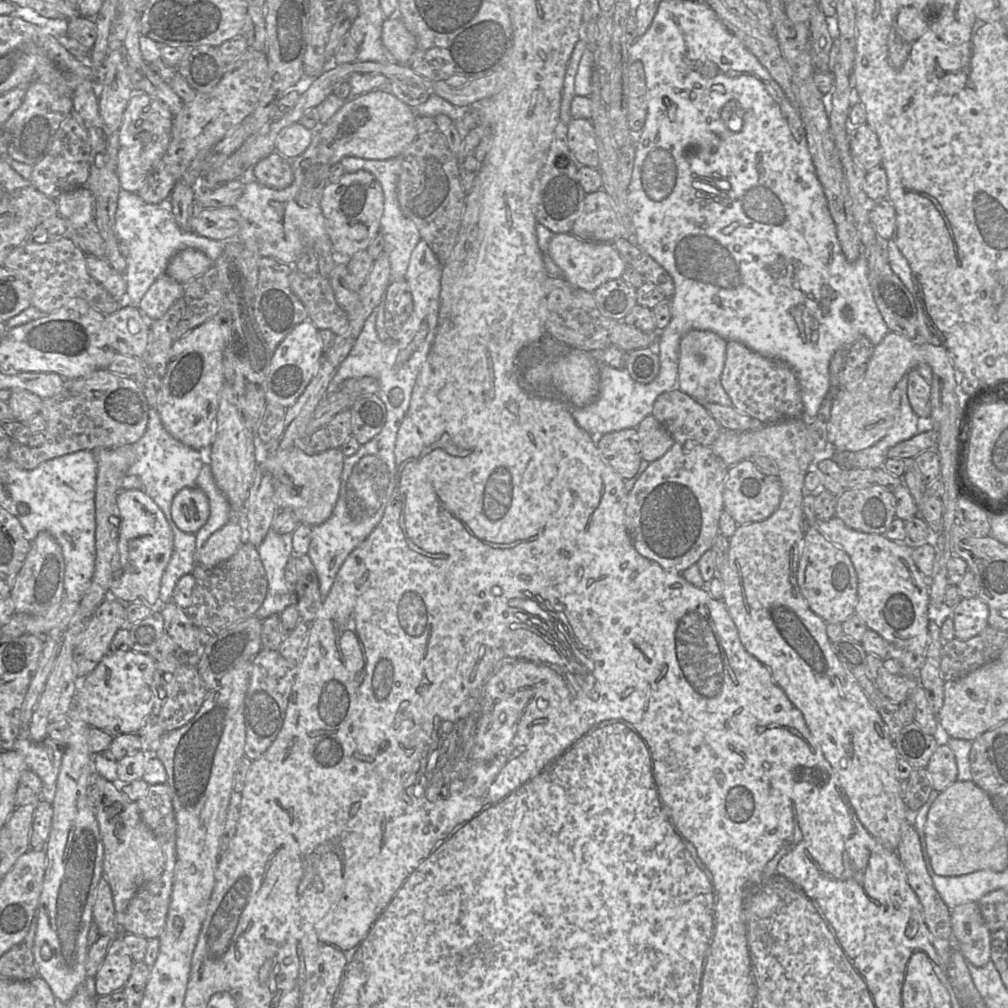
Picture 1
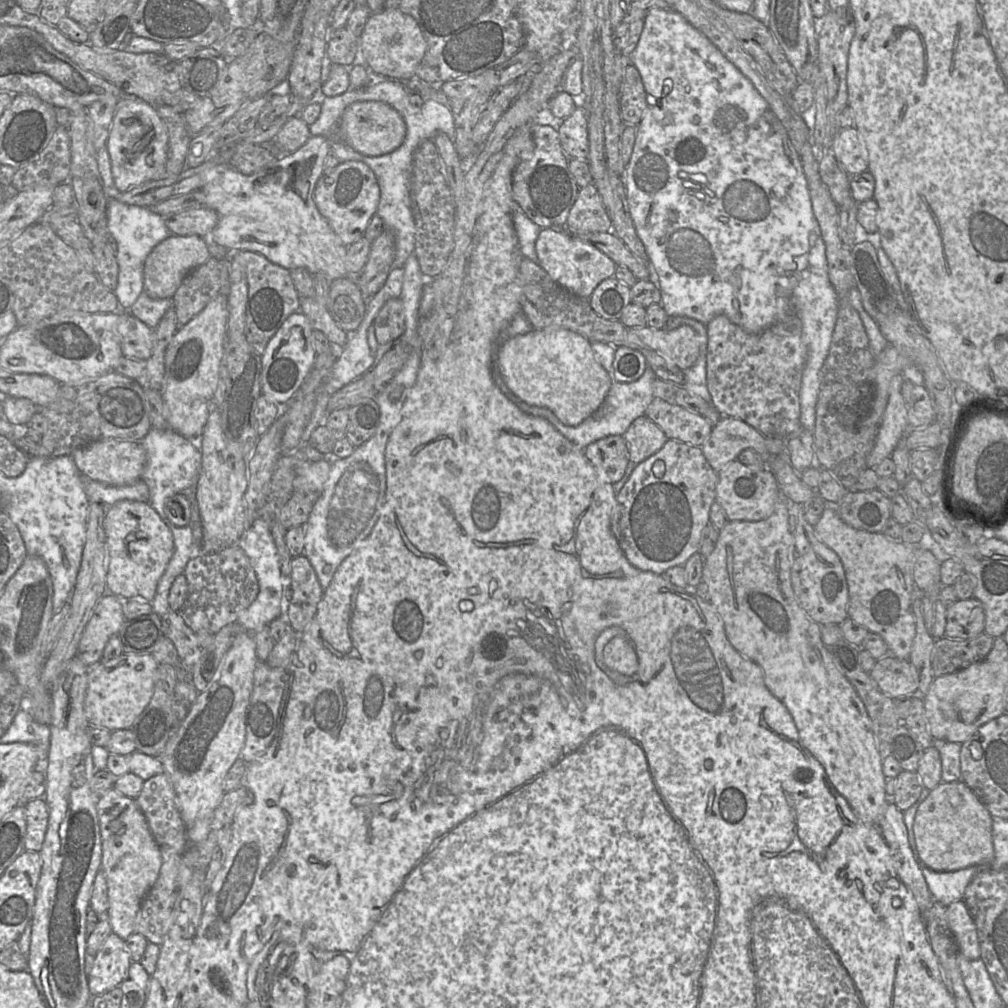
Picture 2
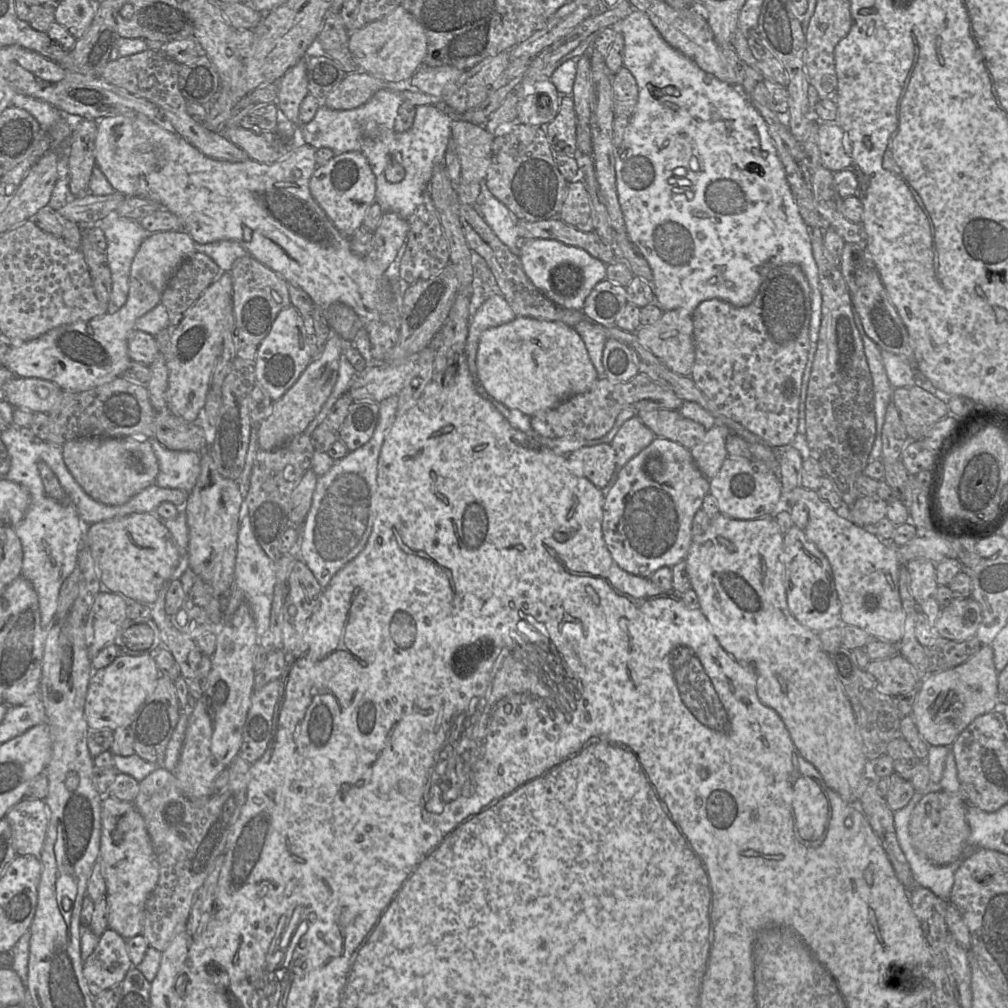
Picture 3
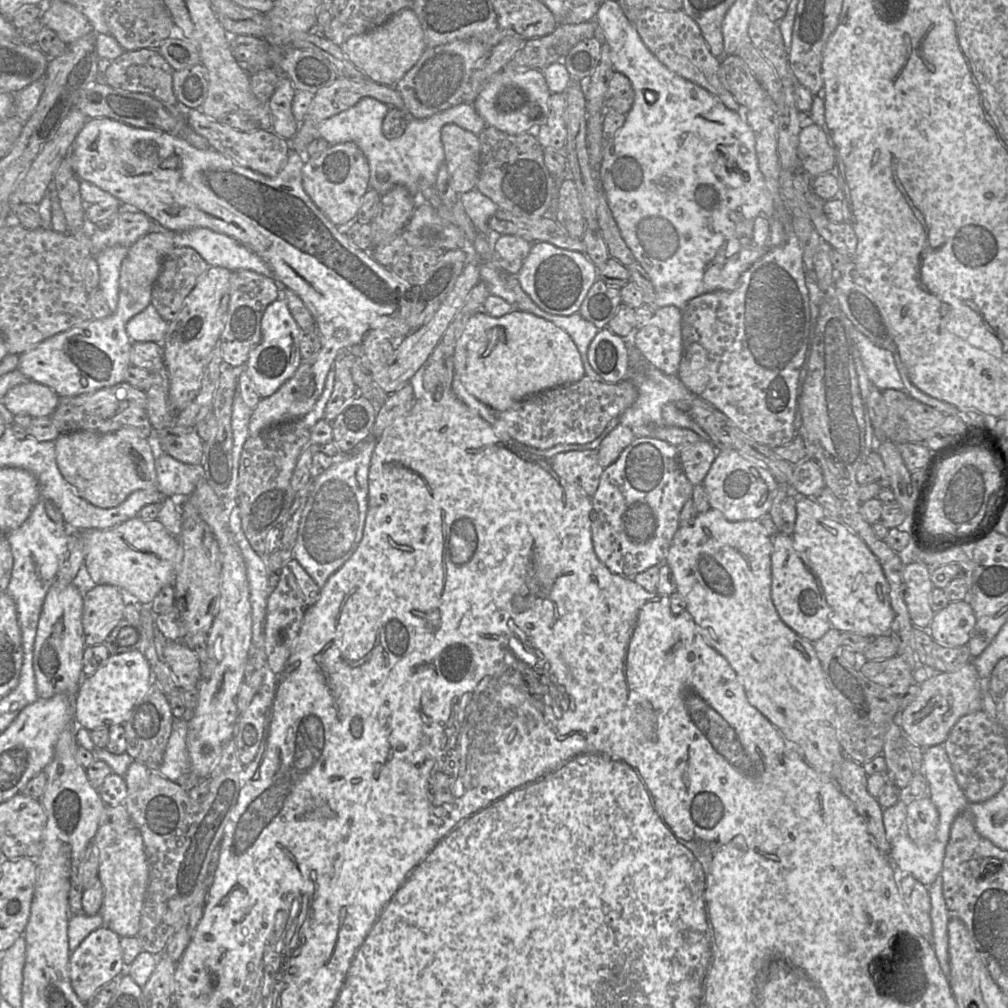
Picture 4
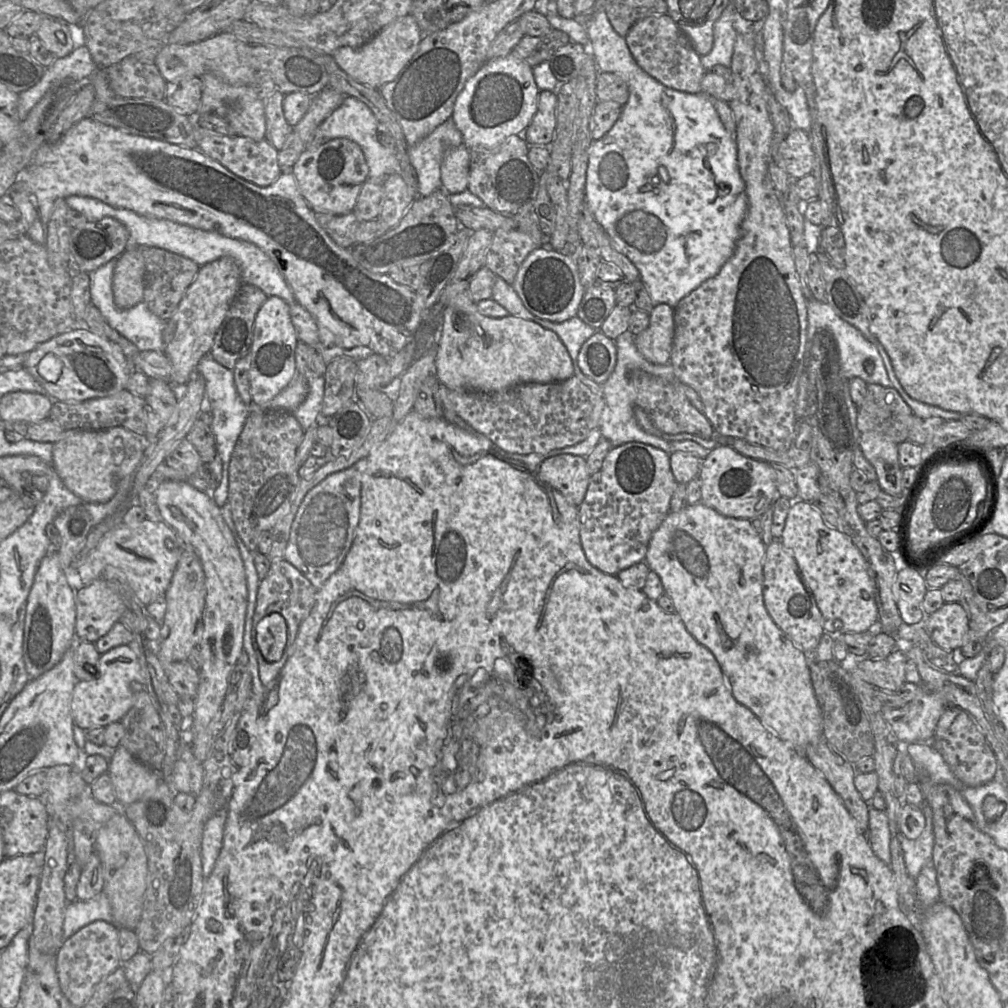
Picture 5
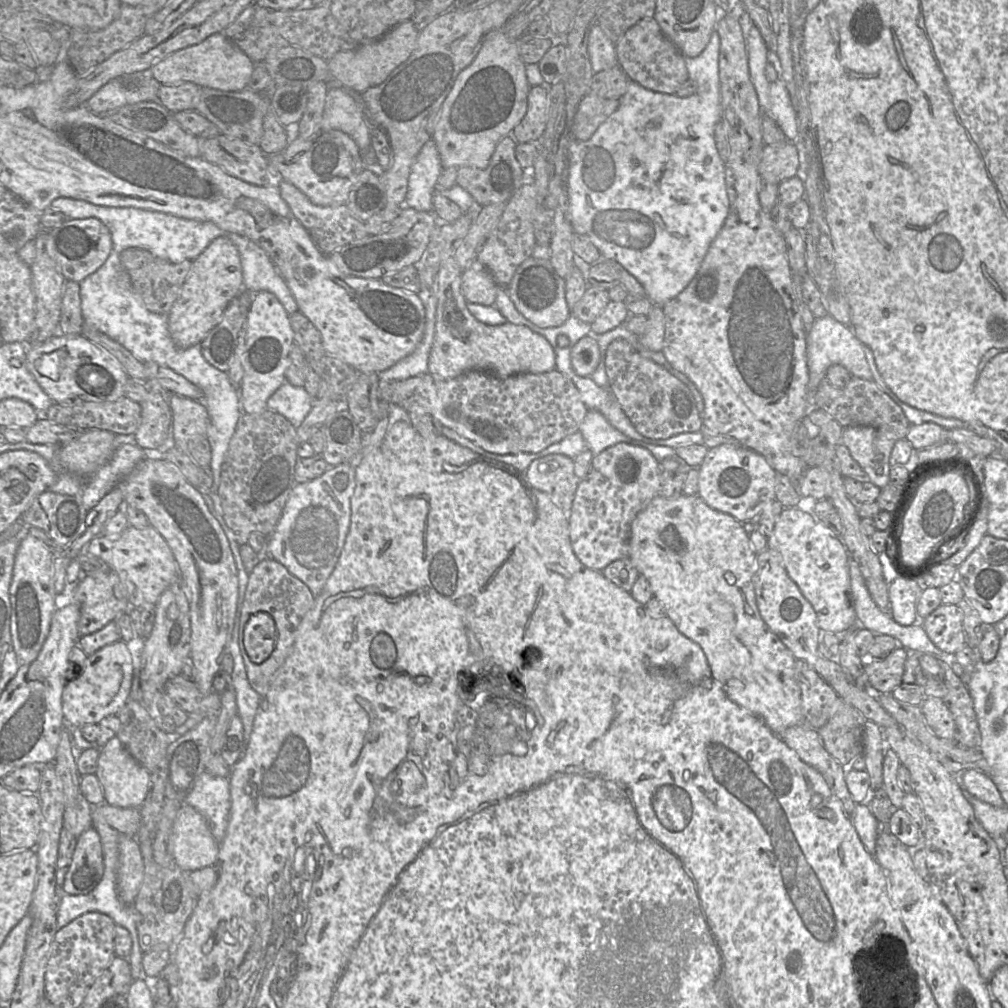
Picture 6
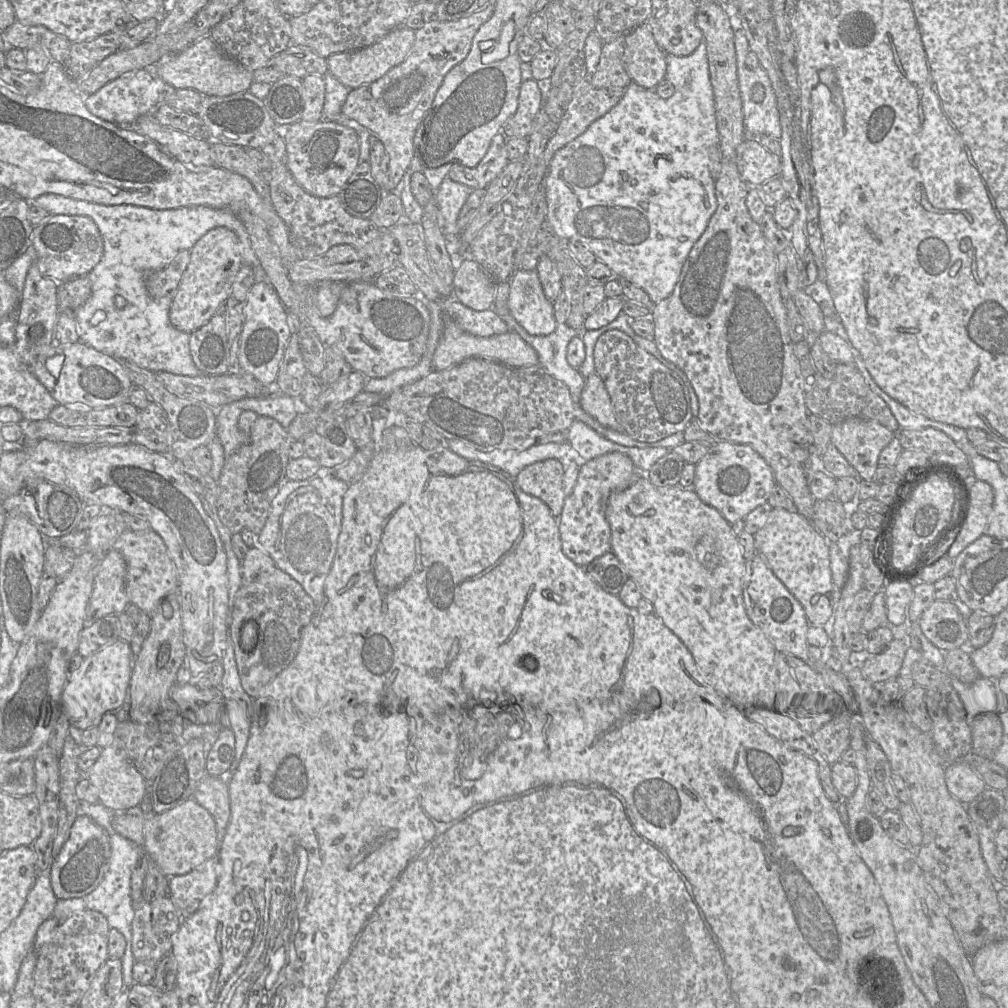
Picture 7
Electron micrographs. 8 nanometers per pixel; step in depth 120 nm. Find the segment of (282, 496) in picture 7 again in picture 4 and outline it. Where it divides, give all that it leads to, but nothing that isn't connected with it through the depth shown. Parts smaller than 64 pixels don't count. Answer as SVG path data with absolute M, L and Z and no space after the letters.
M370 437L355 451L339 452L337 462L317 478L312 478L313 488L301 514L293 558L321 590L352 556L362 538L367 511L369 467L377 440Z

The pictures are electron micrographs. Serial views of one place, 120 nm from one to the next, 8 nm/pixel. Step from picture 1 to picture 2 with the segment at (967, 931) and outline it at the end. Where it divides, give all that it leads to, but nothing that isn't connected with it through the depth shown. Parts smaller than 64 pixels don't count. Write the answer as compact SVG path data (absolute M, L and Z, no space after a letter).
M963 900L947 906L947 921L959 954L972 960L980 959L977 928Z

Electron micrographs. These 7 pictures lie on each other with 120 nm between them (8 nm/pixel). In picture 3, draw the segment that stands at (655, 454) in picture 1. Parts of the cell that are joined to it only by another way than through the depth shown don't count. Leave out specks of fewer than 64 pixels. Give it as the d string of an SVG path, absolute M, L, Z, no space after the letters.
M638 416L628 419L611 441L615 451L617 472L629 460L649 446L656 435L640 420Z

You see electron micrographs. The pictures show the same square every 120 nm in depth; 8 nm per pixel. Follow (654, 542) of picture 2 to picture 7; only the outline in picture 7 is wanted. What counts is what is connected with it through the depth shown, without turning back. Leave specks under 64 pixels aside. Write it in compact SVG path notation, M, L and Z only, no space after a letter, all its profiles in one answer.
M610 452L583 462L575 487L566 496L563 510L557 518L557 530L563 553L577 566L588 565L594 559L612 551L612 530L607 519L610 498L640 477L632 460L620 452Z

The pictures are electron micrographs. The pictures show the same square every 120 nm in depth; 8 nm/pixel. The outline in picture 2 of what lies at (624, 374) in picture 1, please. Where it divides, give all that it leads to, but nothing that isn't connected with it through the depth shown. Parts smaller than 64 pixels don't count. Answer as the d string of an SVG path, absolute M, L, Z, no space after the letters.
M648 368L636 381L619 382L613 380L605 401L600 408L592 416L576 426L564 425L548 408L535 406L533 404L518 404L513 400L511 401L524 412L547 420L575 446L585 448L588 444L601 438L610 435L623 435L635 419L644 415L646 409L655 398L652 385L656 378L655 373Z

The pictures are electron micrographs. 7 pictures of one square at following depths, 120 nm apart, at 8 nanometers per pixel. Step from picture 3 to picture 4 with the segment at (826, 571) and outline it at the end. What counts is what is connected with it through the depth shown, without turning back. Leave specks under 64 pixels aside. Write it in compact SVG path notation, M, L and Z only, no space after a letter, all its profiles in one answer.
M778 533L772 539L771 578L771 598L781 620L810 642L820 639L831 628L831 608L817 585L807 556L795 549L791 535Z

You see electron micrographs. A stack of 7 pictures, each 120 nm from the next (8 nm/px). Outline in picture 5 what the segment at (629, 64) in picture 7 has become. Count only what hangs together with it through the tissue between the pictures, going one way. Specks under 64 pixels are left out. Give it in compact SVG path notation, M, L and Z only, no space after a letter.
M668 14L649 16L637 21L625 40L636 63L662 85L680 92L702 93L701 81L706 70L701 64L701 56Z

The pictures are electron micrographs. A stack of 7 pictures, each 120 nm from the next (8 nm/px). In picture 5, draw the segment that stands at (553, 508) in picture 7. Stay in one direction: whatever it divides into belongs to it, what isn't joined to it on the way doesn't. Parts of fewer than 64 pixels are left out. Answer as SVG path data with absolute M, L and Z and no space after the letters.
M559 454L545 459L538 467L538 476L576 508L584 500L591 477L586 458L571 454Z

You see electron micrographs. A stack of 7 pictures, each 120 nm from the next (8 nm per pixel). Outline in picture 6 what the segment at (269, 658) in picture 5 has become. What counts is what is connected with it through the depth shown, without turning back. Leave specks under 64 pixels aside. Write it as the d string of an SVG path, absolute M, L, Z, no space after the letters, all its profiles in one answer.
M266 613L251 616L244 626L243 644L254 663L263 663L271 655L276 642L274 619Z

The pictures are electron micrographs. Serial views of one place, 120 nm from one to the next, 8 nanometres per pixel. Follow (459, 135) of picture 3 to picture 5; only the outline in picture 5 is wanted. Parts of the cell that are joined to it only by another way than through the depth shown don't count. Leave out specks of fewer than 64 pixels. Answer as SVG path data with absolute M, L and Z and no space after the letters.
M464 144L446 151L441 163L441 184L448 194L468 189L470 149Z

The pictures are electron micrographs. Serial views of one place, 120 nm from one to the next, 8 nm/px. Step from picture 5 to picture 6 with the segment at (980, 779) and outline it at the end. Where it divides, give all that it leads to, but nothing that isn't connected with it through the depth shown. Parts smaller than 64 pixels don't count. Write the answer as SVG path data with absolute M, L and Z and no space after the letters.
M925 697L920 708L934 734L944 739L956 741L955 720L944 700L937 697Z

